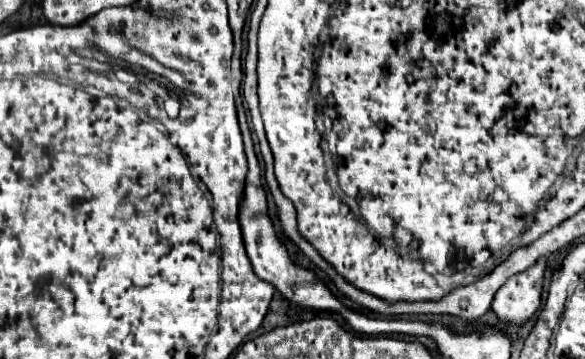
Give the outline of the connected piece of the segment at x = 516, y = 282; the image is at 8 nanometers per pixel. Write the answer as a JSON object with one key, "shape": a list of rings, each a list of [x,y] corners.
{"shape":[[[541,257],[537,265],[509,277],[509,281],[495,293],[493,311],[505,321],[519,325],[525,323],[541,305],[545,267],[547,261],[545,257]]]}

